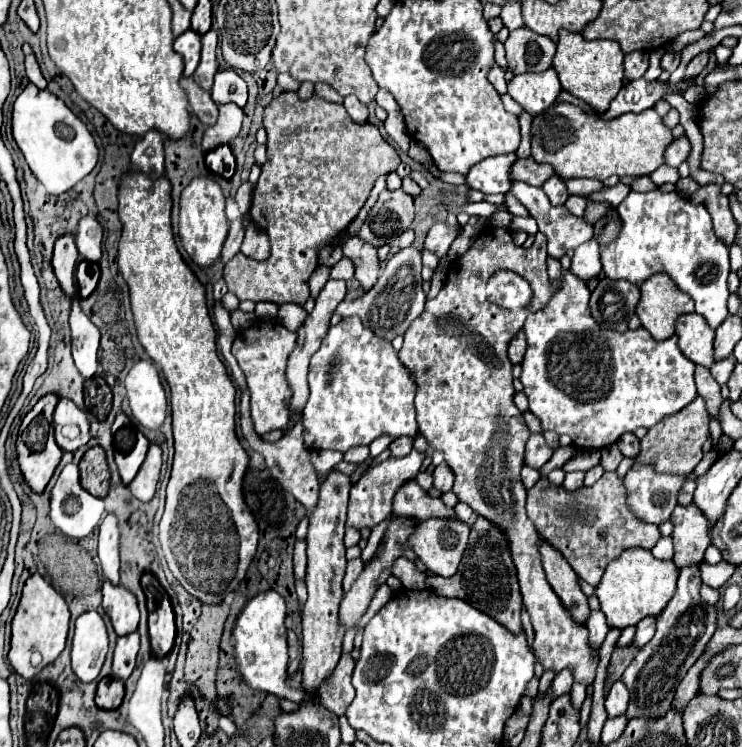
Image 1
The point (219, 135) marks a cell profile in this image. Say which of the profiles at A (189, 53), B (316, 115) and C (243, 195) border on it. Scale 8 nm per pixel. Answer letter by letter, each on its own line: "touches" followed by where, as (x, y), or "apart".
A: apart
B: apart
C: apart

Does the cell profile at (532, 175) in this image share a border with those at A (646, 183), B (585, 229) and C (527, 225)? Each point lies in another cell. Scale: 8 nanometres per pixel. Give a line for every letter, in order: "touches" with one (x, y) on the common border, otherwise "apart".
A: apart
B: touches (528, 183)
C: apart

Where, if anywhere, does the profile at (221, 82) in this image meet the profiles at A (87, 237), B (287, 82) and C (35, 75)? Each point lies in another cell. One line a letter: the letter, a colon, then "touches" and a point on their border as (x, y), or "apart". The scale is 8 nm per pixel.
A: apart
B: apart
C: apart

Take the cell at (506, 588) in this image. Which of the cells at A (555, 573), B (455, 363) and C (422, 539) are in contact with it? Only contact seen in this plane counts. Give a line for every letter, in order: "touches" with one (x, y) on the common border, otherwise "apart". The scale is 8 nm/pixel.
A: apart
B: touches (509, 553)
C: touches (461, 558)

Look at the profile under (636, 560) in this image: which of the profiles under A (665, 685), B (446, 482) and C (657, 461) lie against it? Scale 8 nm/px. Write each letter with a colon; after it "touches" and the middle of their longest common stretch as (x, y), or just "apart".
A: touches (673, 594)
B: apart
C: apart

